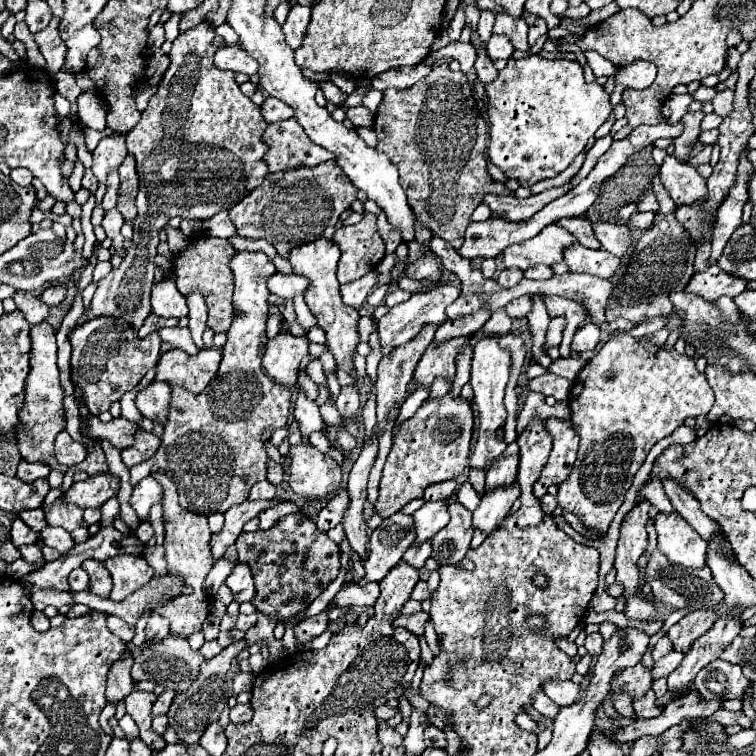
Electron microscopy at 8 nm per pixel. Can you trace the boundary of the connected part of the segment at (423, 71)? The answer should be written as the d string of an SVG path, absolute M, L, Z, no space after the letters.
M417 64L417 66L403 66L395 70L387 70L373 78L373 88L385 90L385 88L409 88L421 78L425 78L431 72L429 66Z

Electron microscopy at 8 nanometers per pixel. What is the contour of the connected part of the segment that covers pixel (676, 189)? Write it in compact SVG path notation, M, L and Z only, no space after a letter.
M667 156L659 170L661 184L675 200L675 204L689 204L707 198L705 180L687 162L679 162L675 156Z

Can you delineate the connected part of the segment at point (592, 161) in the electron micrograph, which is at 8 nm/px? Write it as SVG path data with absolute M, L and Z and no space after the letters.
M607 135L603 138L596 139L597 141L593 145L592 149L590 149L586 153L585 161L579 170L579 172L570 180L570 184L572 187L577 186L593 169L596 164L598 158L602 156L609 148L613 142L613 137Z

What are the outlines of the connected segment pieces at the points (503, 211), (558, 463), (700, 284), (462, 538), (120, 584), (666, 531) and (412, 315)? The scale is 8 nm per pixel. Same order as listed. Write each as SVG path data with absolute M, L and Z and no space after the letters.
M563 184L559 188L549 188L543 190L541 194L529 196L529 198L517 198L517 196L497 196L497 194L487 194L483 202L491 208L491 212L499 214L503 220L511 222L525 222L531 218L537 210L541 210L545 204L551 200L563 196L569 192L569 184Z
M551 416L545 420L545 430L553 438L553 450L539 480L533 486L533 494L537 498L541 498L551 484L561 484L569 478L579 446L579 436L575 434L569 420L559 420Z
M711 266L705 272L695 272L691 276L691 282L687 284L685 292L691 294L699 294L703 300L713 302L719 296L731 296L735 298L737 294L741 294L747 286L747 280L735 278L731 274L725 274L719 266Z
M451 502L447 506L447 510L451 516L449 524L431 538L433 560L437 564L461 562L465 552L469 550L469 542L473 538L471 512L465 506L461 506L459 502Z
M129 554L107 558L105 568L113 576L113 592L109 596L111 600L127 598L135 590L143 588L155 574L143 556L129 556Z
M659 514L655 520L659 550L671 564L701 568L707 564L707 542L679 514Z
M435 288L431 292L415 292L409 300L393 306L385 316L377 322L377 332L381 346L403 346L407 344L411 338L415 338L415 334L419 334L419 328L433 324L433 326L441 326L447 320L445 308L455 302L459 296L459 288Z

